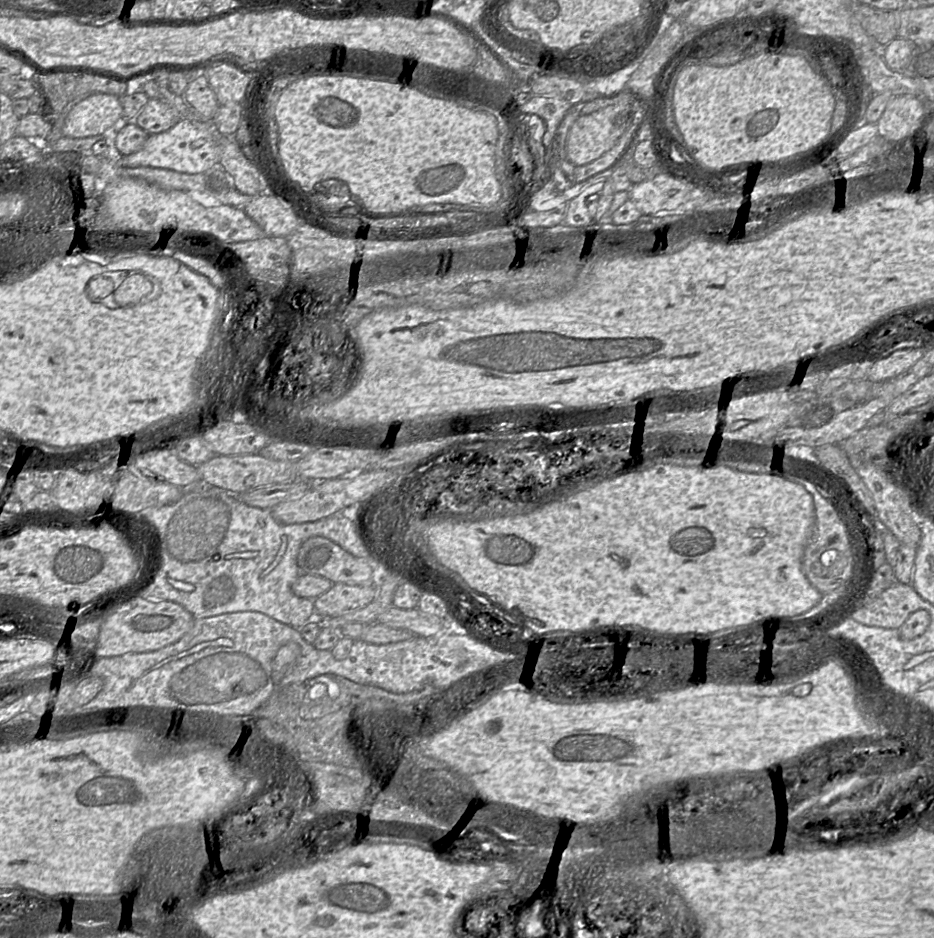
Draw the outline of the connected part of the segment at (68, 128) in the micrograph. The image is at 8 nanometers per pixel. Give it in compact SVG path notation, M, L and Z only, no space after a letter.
M94 93L70 110L63 122L63 135L74 139L101 135L122 116L121 97Z

